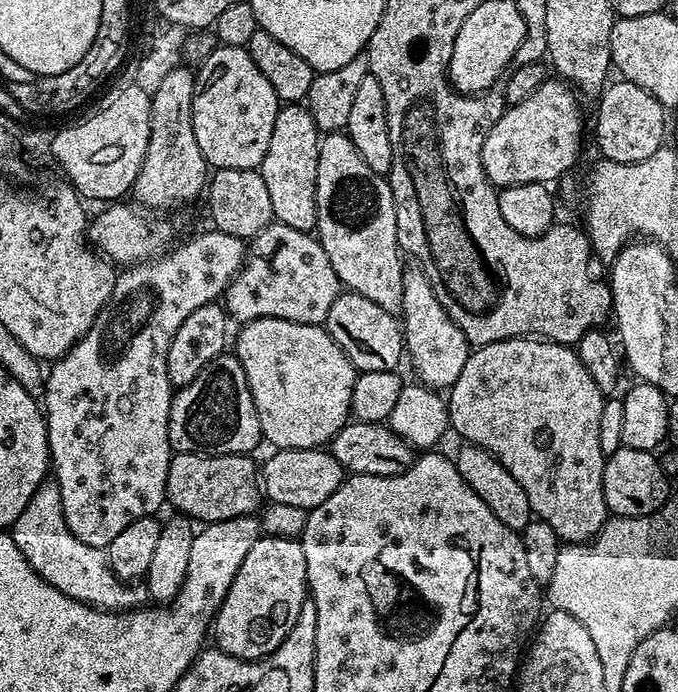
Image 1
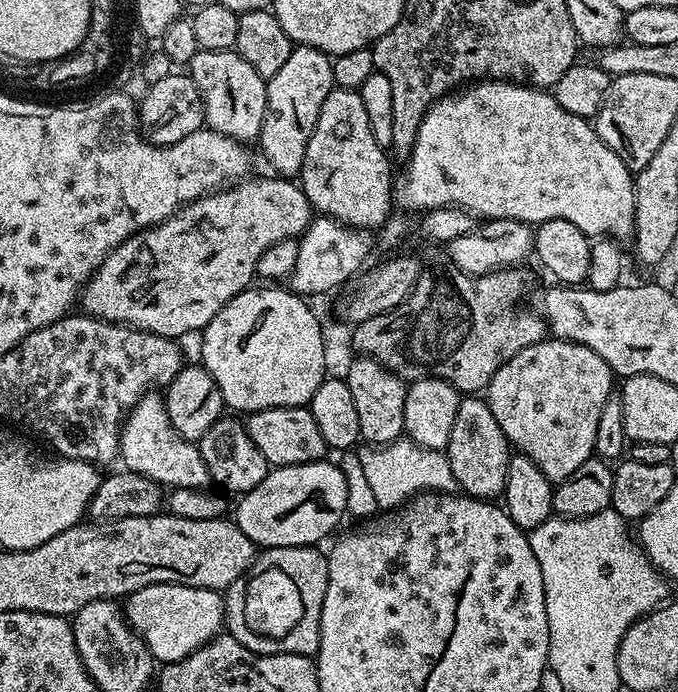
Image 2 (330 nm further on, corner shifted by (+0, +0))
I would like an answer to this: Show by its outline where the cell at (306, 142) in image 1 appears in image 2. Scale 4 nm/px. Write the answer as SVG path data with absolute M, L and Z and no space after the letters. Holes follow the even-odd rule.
M301 44L293 47L290 58L286 58L278 74L274 74L266 83L266 114L260 127L258 145L277 177L296 178L300 174L310 134L314 134L322 102L326 102L334 87L332 61L328 53Z

